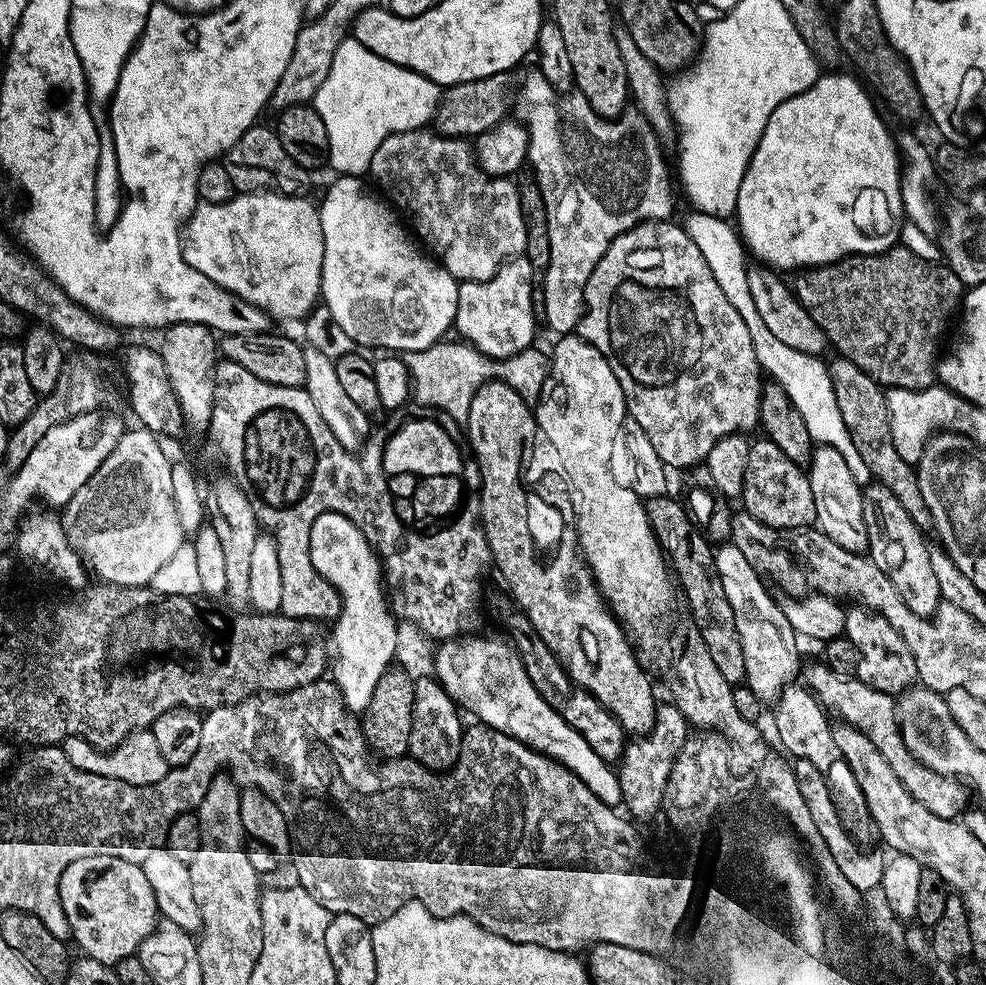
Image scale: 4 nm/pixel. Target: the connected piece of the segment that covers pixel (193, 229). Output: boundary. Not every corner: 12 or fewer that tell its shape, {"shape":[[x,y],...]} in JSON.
{"shape":[[304,194],[197,203],[184,260],[267,312],[321,299],[322,222]]}

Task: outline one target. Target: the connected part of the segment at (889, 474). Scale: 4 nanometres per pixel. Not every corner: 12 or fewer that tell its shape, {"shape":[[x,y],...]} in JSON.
{"shape":[[843,358],[827,361],[850,442],[920,530],[933,529],[916,469],[898,454],[889,397]]}

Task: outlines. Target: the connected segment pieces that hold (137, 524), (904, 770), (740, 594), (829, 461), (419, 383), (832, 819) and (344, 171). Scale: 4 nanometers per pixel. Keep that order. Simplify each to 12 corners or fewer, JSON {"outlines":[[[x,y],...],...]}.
{"outlines":[[[143,426],[62,508],[103,583],[151,585],[186,542]],[[823,662],[803,669],[829,713],[866,734],[938,818],[969,807],[960,780],[912,756],[897,701]],[[736,544],[715,553],[746,684],[775,702],[802,668],[797,632]],[[833,448],[806,471],[816,524],[847,552],[867,553],[862,485]],[[467,342],[407,353],[410,392],[467,425],[491,380],[539,403],[548,358],[494,359]],[[814,762],[794,764],[810,823],[862,894],[879,889],[885,857],[852,841]],[[346,38],[314,97],[327,167],[435,117],[441,85]]]}

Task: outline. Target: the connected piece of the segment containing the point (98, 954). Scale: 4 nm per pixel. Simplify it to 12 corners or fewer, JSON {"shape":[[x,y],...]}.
{"shape":[[98,855],[60,879],[79,951],[109,966],[158,923],[143,867]]}

